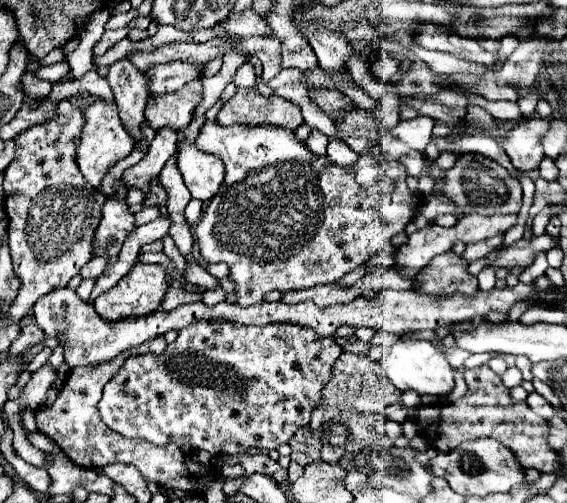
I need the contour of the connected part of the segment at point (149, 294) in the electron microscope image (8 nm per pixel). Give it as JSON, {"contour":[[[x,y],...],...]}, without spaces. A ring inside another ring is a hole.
{"contour":[[[135,264],[127,276],[123,276],[117,286],[113,286],[111,290],[107,290],[105,294],[101,294],[93,306],[97,310],[97,314],[105,320],[123,320],[127,316],[145,316],[149,312],[155,312],[161,302],[163,302],[163,296],[167,294],[167,288],[171,288],[171,274],[167,272],[165,266],[159,266],[159,264]]]}

